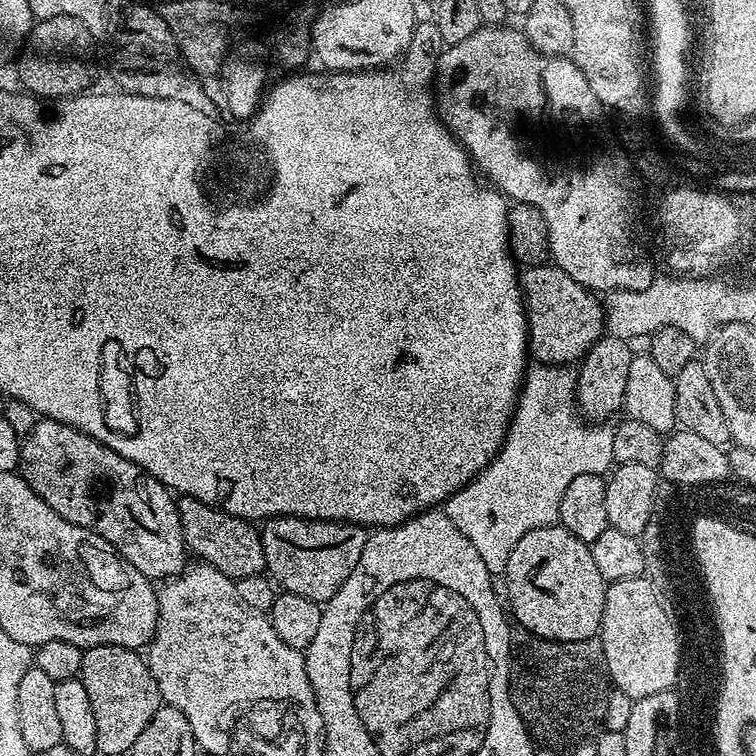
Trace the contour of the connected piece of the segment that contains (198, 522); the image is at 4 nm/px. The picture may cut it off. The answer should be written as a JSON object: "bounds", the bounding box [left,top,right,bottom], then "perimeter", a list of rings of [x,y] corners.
{"bounds":[177,496,265,581],"perimeter":[[[192,496],[181,497],[177,501],[177,508],[180,512],[184,544],[189,553],[199,561],[214,566],[219,573],[226,574],[235,581],[265,573],[265,550],[262,549],[261,531],[251,521],[206,506]]]}

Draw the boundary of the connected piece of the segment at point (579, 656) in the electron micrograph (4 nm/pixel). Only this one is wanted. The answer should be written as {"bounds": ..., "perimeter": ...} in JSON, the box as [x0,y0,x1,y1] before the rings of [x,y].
{"bounds":[506,623,610,748],"perimeter":[[[517,623],[507,629],[506,635],[510,645],[510,659],[506,664],[508,693],[514,710],[518,710],[522,722],[528,727],[529,736],[533,741],[540,743],[541,740],[552,748],[564,748],[567,744],[575,746],[587,741],[603,725],[610,691],[606,654],[600,639],[591,636],[585,640],[547,640]]]}

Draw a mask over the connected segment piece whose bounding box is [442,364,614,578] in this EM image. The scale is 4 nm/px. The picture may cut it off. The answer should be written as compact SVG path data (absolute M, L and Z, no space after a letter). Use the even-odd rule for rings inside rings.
M536 364L524 374L518 403L512 413L508 435L495 458L462 490L445 500L442 510L474 545L474 550L486 562L486 570L499 577L510 562L510 553L519 540L535 528L551 528L560 519L562 494L578 474L604 476L614 464L613 425L608 422L589 422L576 403L576 375L571 367L559 364Z

